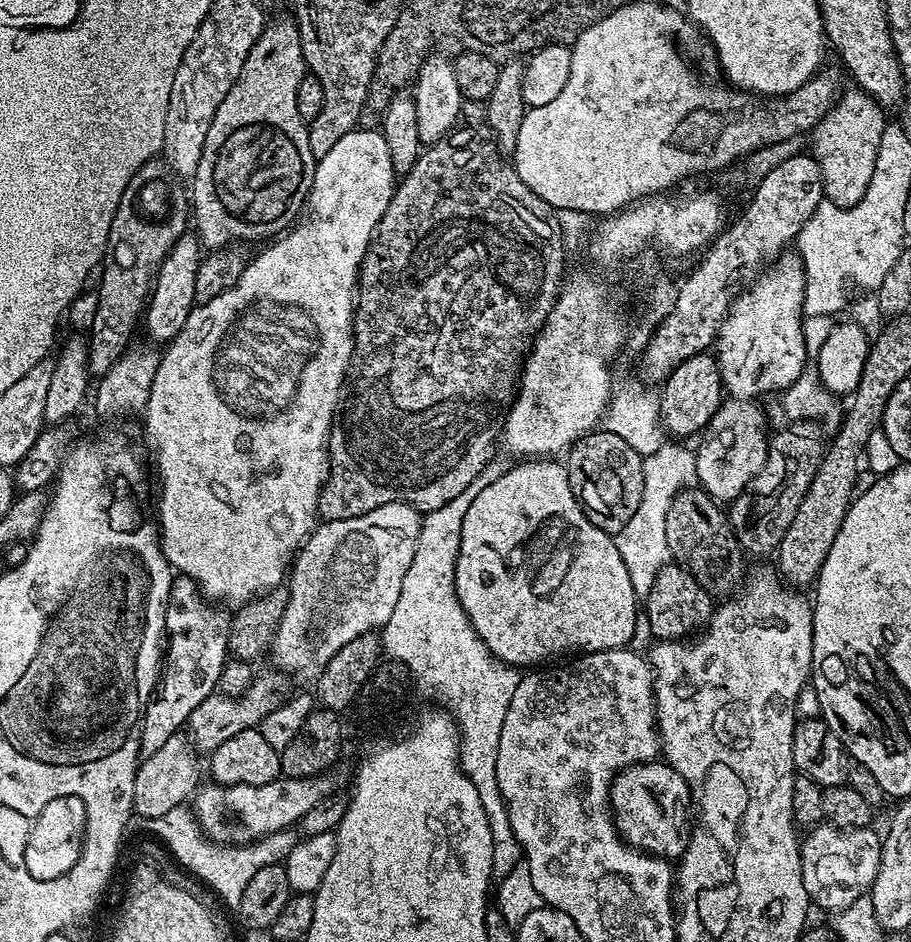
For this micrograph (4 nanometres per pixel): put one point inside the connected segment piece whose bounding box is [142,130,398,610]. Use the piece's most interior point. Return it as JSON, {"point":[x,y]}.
{"point":[229,420]}

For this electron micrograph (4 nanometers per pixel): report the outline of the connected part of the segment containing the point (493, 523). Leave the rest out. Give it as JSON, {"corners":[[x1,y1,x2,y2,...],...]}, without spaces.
{"corners":[[528,458,516,463,520,464,494,477,485,488,475,489,462,522,454,591,472,629,501,664,513,666,540,666,547,656,559,652,583,654,631,645,638,597,630,586,630,573,622,563,622,554,618,554,615,539,587,520,563,463,552,458]]}

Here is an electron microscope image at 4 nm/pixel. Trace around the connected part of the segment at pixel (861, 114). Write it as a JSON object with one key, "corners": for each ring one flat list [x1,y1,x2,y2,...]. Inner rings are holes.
{"corners":[[857,86,841,91,830,111,810,133,810,152,816,157,824,179,824,195,830,202,848,208,864,195,876,169,878,146,886,123,885,109]]}

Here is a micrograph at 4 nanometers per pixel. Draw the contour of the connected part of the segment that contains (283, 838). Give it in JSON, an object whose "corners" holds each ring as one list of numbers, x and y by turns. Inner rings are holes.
{"corners":[[181,806,174,810,166,810,166,814,158,814,148,822,148,828,156,835,155,839,167,842,171,836,180,836,176,840,178,847,184,851,184,860,192,864,191,875,203,882,229,909,235,910,242,898,242,890,246,890,246,882,262,870,262,866,270,866,284,861,296,843,291,831,283,830,263,836,255,843,239,846,221,846,207,839,197,824,196,818,187,807]]}

